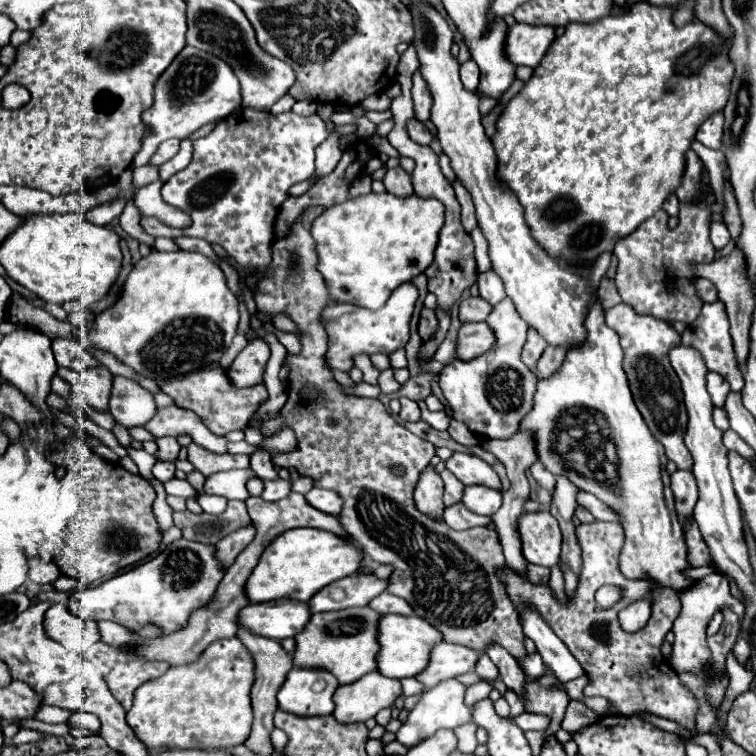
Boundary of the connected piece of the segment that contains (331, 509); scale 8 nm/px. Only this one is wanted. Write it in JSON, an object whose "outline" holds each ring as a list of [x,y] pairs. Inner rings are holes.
{"outline":[[[314,487],[312,491],[308,491],[306,499],[308,499],[308,503],[312,503],[312,507],[316,507],[324,513],[332,513],[332,515],[338,515],[340,507],[344,503],[344,499],[340,499],[340,495],[336,495],[336,491],[328,491],[328,489],[320,489],[320,487]]]}

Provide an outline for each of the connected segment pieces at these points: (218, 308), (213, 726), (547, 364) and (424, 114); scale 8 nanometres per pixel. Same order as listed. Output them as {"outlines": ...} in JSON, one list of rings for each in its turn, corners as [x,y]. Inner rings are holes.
{"outlines":[[[[152,251],[148,257],[142,257],[132,273],[128,275],[120,301],[96,315],[86,341],[96,349],[110,351],[122,363],[130,365],[136,373],[156,379],[162,385],[166,379],[186,375],[198,369],[206,369],[220,361],[224,351],[232,345],[234,335],[238,333],[238,301],[236,295],[228,289],[222,269],[208,259],[206,255],[192,251]]],[[[220,639],[200,655],[196,663],[188,663],[184,667],[170,667],[160,679],[152,679],[152,683],[144,683],[144,687],[136,689],[134,705],[128,711],[128,725],[134,729],[138,739],[144,741],[148,749],[222,749],[234,747],[248,739],[252,727],[252,705],[250,691],[254,683],[254,659],[248,655],[248,649],[240,643],[240,639]]],[[[546,347],[542,357],[538,359],[538,377],[542,379],[542,377],[548,377],[554,371],[558,371],[564,361],[564,355],[566,355],[564,347]]],[[[420,71],[414,73],[412,99],[414,99],[416,119],[420,119],[420,121],[428,121],[428,119],[430,119],[430,109],[432,109],[432,95],[430,95],[428,85],[424,83],[424,77],[420,75]]]]}

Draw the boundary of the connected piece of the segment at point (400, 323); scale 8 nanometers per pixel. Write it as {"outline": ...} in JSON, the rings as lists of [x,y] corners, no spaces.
{"outline":[[[402,283],[396,287],[396,291],[390,295],[388,303],[376,311],[368,311],[362,307],[352,307],[352,303],[334,303],[328,301],[328,305],[322,311],[322,323],[328,333],[328,351],[326,351],[326,361],[332,369],[338,371],[350,371],[354,367],[354,357],[356,355],[374,355],[374,353],[392,353],[396,349],[402,349],[408,339],[410,339],[410,319],[414,313],[414,305],[418,299],[418,289],[412,283]]]}

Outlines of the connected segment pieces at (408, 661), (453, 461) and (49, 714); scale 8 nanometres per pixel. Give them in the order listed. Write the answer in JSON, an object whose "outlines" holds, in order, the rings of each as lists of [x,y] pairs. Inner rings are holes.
{"outlines":[[[[384,615],[380,617],[378,623],[378,643],[380,643],[380,655],[376,657],[376,669],[384,677],[392,679],[404,679],[404,677],[414,677],[420,673],[430,657],[430,649],[434,643],[442,641],[440,631],[436,631],[430,623],[424,619],[412,615],[412,617],[402,617],[402,615]]],[[[454,453],[446,461],[446,469],[450,469],[464,485],[484,485],[484,487],[502,491],[500,477],[480,457],[474,457],[468,453]]],[[[44,705],[38,709],[38,719],[44,721],[44,723],[64,723],[68,721],[72,715],[72,711],[68,709],[62,709],[62,707],[50,707],[50,705]]]]}

